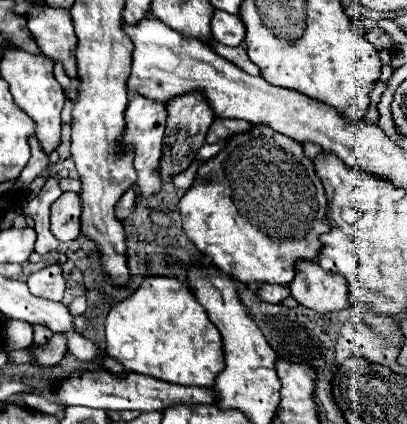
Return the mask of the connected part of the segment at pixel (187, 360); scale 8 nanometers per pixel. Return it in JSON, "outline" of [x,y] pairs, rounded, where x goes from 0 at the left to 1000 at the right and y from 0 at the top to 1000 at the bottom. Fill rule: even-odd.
{"outline":[[[356,656],[342,684],[273,726],[258,774],[263,835],[332,882],[376,887],[420,906],[514,915],[553,868],[538,778],[509,755],[504,726],[479,708],[469,684],[430,656]]]}

